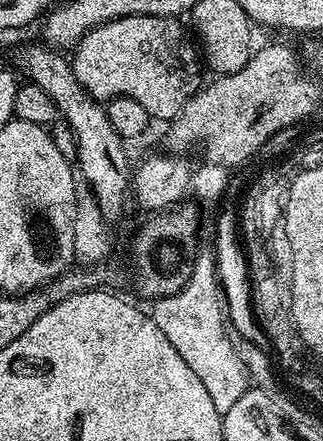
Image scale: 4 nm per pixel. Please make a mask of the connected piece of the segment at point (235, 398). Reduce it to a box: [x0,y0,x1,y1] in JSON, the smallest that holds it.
[151,256,251,414]

